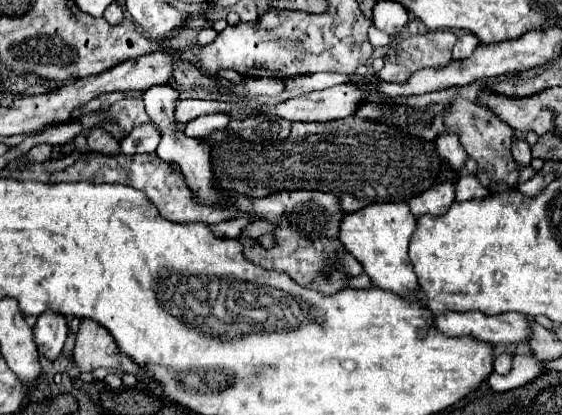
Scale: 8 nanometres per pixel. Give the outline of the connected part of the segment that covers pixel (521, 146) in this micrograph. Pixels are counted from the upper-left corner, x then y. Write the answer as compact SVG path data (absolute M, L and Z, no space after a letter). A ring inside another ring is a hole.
M517 139L515 143L513 143L513 147L511 147L511 155L513 155L513 159L521 165L521 167L527 167L529 163L531 163L531 149L529 149L529 145L527 145L527 141L525 139Z

